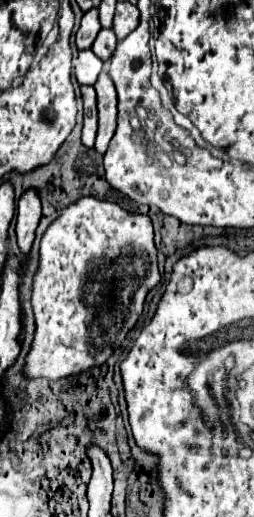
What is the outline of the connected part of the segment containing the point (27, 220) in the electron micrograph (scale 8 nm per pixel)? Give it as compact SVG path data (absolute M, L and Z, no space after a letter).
M28 188L20 200L18 200L18 224L16 224L16 236L22 252L30 252L34 232L38 228L38 222L42 218L42 202L36 188Z

